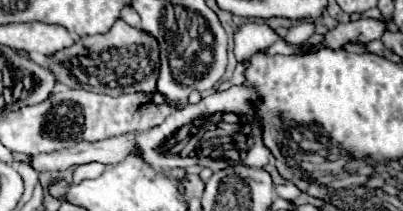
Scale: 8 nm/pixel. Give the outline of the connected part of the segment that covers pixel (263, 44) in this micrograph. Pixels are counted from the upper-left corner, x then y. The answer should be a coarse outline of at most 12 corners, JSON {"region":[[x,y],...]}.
{"region":[[246,21],[234,33],[234,55],[248,59],[278,41],[264,21]]}

